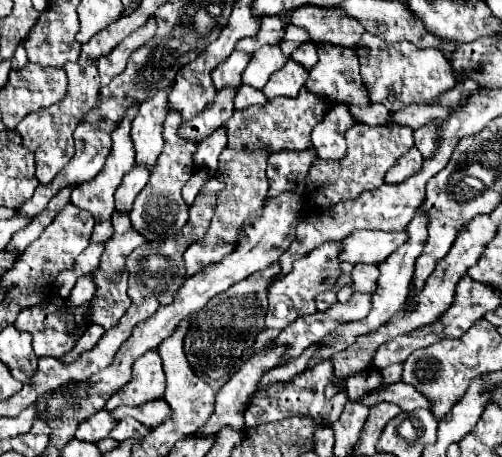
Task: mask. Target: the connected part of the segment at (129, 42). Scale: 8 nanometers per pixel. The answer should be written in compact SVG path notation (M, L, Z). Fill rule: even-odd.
M151 16L141 28L137 28L133 34L129 34L123 42L119 42L109 54L99 58L99 76L101 76L101 86L109 84L109 80L117 74L121 74L129 62L129 56L141 48L147 40L153 38L157 30L157 20Z

